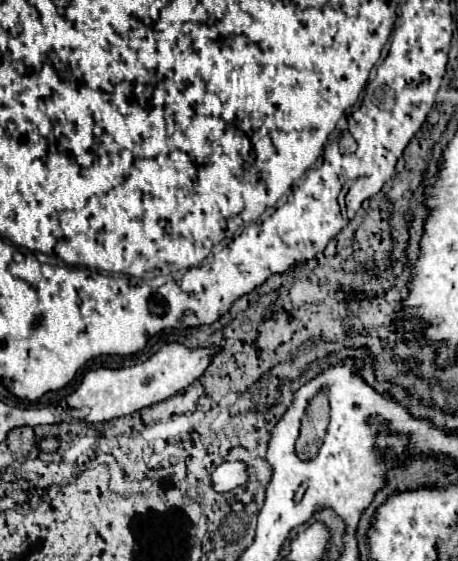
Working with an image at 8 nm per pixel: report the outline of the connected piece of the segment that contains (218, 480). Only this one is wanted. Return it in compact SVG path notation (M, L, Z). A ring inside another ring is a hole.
M222 462L212 474L212 482L216 492L228 492L246 482L246 466L242 462Z

